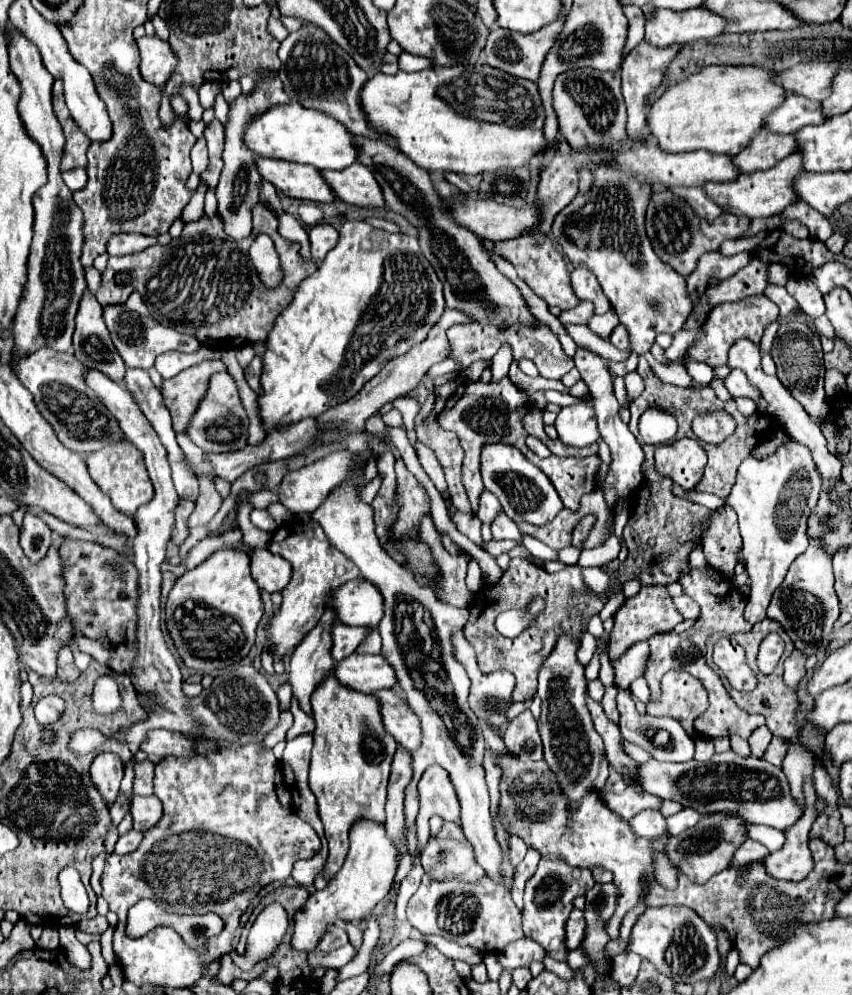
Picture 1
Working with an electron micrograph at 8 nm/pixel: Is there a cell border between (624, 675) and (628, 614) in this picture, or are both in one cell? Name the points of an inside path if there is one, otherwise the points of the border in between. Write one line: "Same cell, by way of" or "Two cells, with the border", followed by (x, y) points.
Two cells, with the border (611, 660), (616, 661), (617, 659), (619, 659), (619, 657), (622, 657), (635, 643), (641, 641), (648, 642)

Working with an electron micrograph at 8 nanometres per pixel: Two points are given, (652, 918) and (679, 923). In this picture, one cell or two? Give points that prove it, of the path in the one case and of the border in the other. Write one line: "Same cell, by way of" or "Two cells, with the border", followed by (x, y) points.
Same cell, by way of (665, 919)

